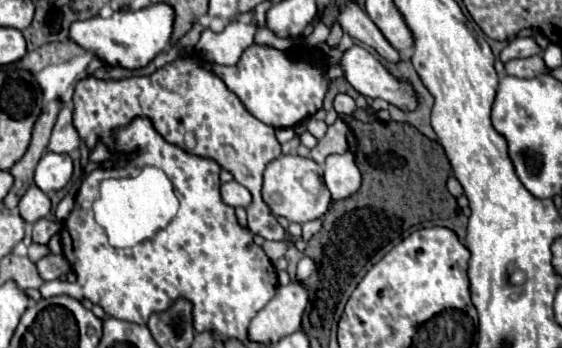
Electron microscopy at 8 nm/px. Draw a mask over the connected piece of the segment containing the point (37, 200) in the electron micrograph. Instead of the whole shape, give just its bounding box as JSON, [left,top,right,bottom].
[20,186,50,224]

